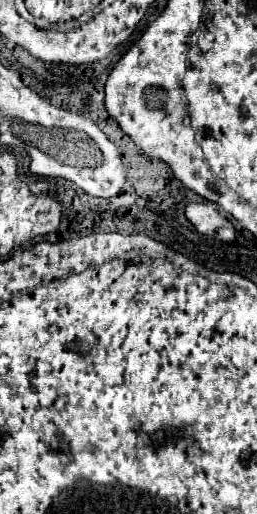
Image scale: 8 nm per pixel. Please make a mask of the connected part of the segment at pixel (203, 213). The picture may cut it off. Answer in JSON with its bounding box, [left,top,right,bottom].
[185,202,235,242]

